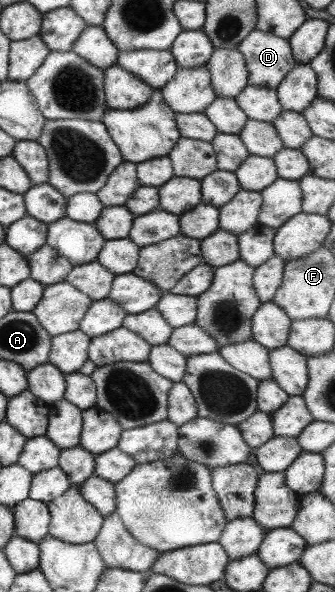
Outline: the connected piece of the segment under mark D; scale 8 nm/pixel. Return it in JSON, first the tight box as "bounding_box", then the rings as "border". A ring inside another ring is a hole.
{"bounding_box":[237,30,297,89],"border":[[[251,30],[237,45],[247,68],[247,86],[275,89],[297,63],[286,39],[272,33]]]}

